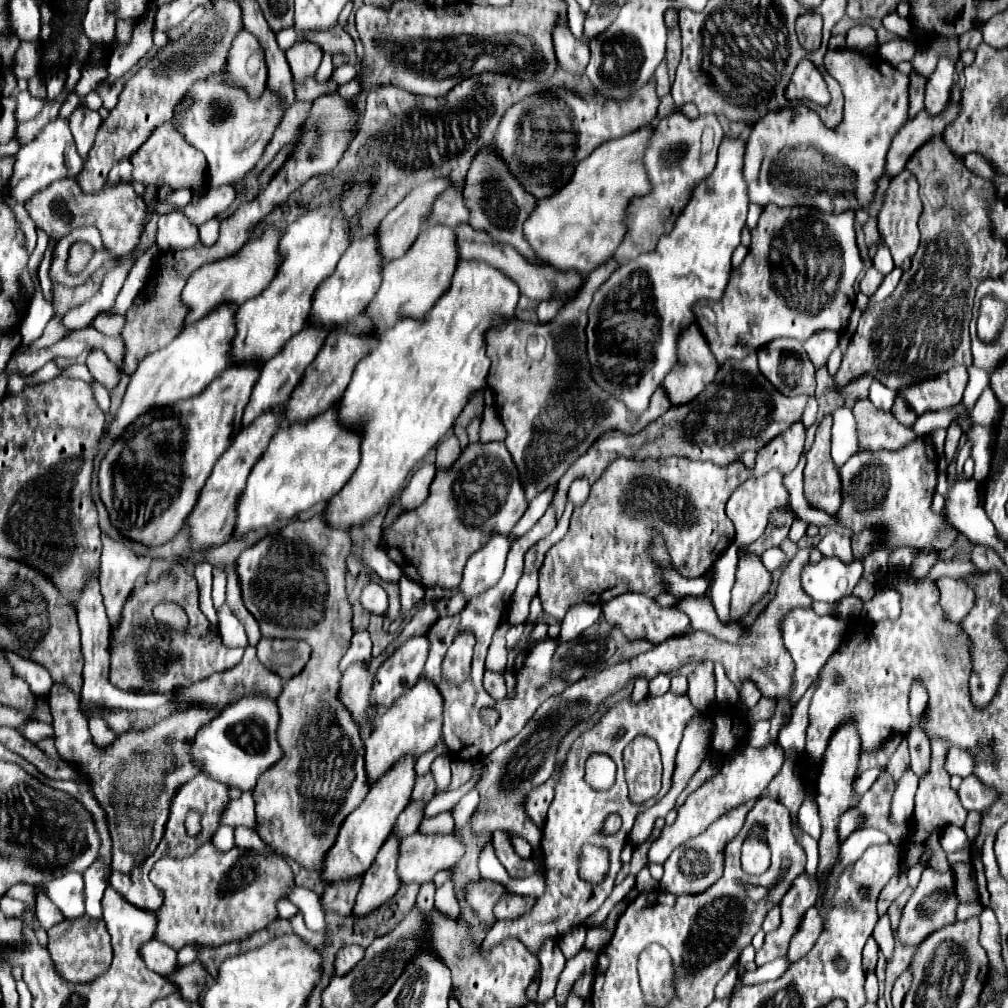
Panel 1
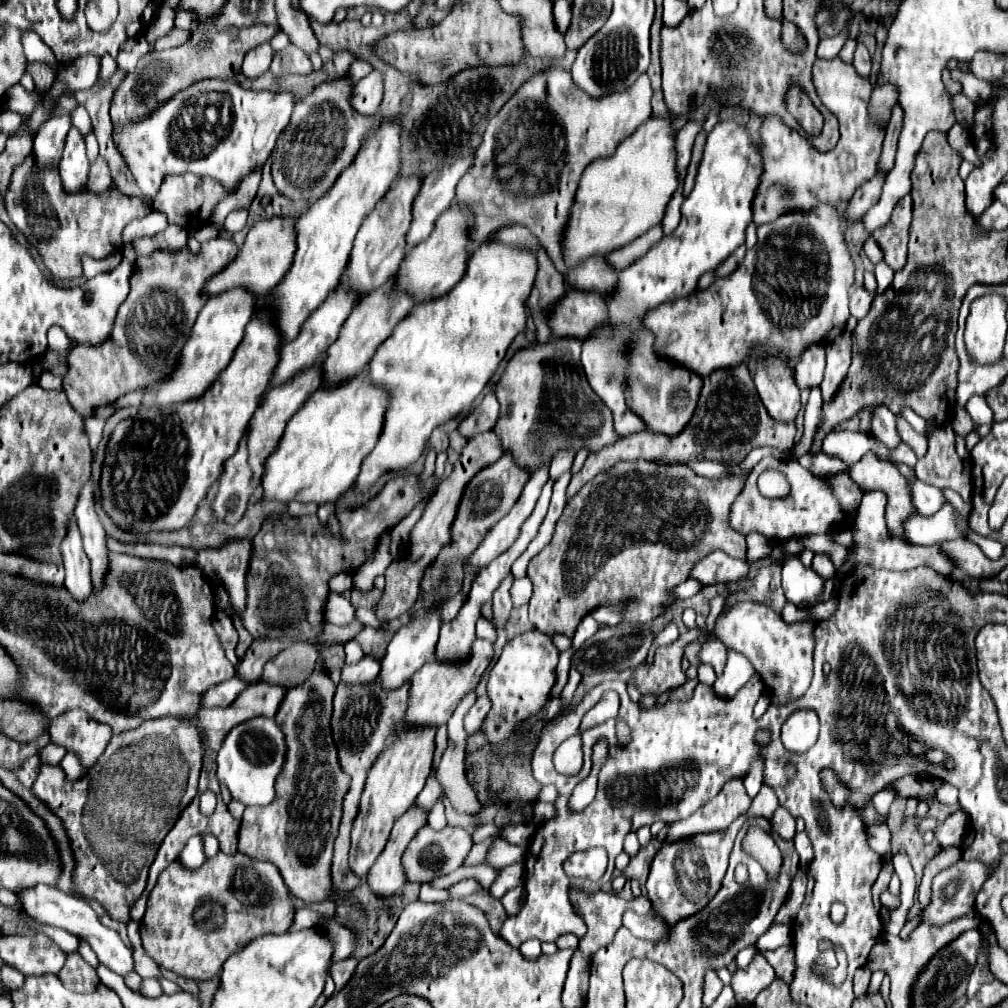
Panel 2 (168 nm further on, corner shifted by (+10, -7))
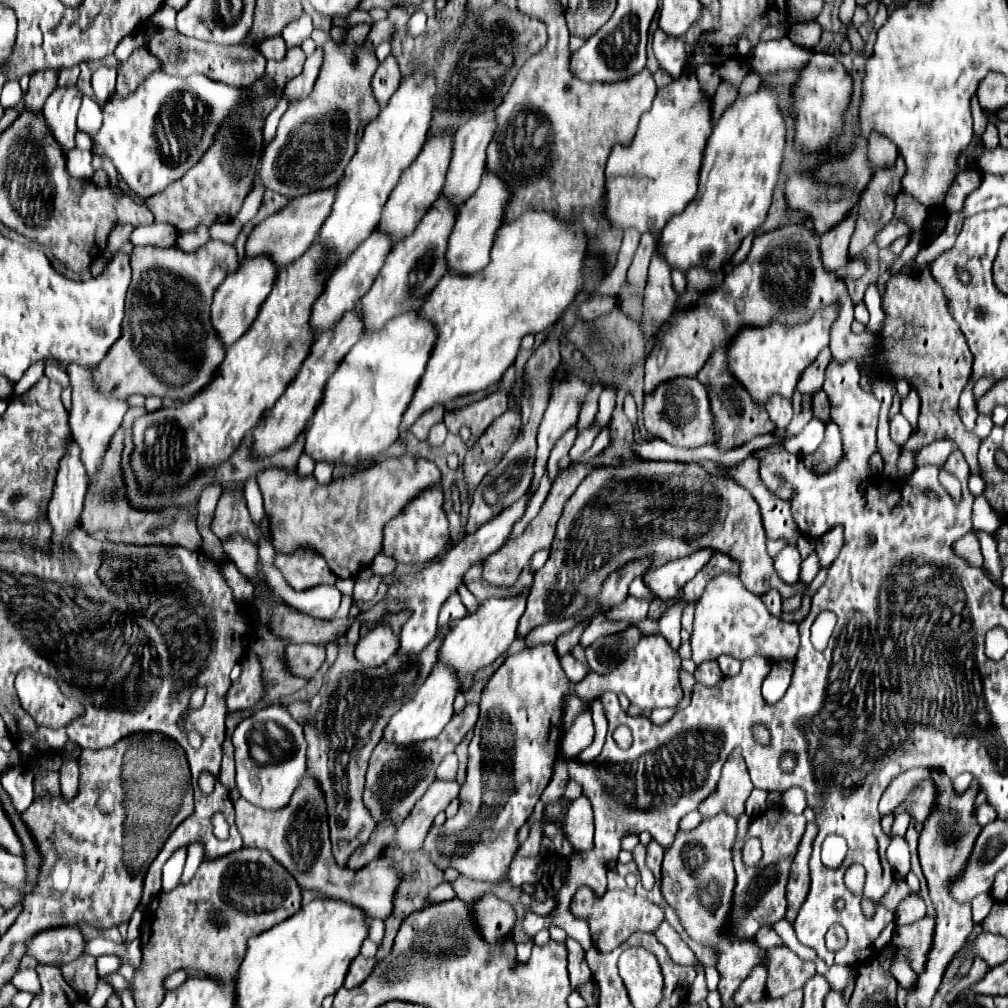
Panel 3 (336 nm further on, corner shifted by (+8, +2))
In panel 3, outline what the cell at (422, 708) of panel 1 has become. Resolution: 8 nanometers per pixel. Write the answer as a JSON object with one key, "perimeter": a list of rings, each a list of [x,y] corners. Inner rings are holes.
{"perimeter":[[[528,592],[514,596],[514,598],[490,598],[480,602],[478,610],[474,614],[468,614],[466,618],[454,622],[454,626],[446,632],[440,646],[440,662],[454,668],[462,682],[462,692],[466,692],[472,686],[472,678],[476,670],[492,664],[498,656],[502,656],[508,646],[516,640],[516,628],[518,620],[524,614]]]}

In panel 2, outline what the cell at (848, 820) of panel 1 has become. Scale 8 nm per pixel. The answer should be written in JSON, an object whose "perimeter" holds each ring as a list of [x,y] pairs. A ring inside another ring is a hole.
{"perimeter":[[[886,824],[869,825],[865,829],[869,846],[881,856],[891,853],[891,834]]]}

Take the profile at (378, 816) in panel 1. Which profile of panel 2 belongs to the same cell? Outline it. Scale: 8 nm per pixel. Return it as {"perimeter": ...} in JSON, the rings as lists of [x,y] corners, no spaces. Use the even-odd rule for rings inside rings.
{"perimeter":[[[434,727],[408,729],[400,731],[396,741],[384,749],[372,769],[362,791],[362,801],[358,815],[352,825],[352,847],[350,847],[350,867],[358,877],[364,877],[380,851],[386,845],[394,821],[404,815],[412,805],[418,793],[422,791],[430,771],[432,771],[432,753],[434,753]]]}

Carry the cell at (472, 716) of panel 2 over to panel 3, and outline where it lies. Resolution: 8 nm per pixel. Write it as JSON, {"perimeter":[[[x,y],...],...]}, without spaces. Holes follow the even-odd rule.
{"perimeter":[[[466,704],[466,708],[454,714],[452,720],[442,730],[442,734],[434,740],[416,742],[410,746],[396,746],[386,740],[380,740],[380,744],[374,748],[370,758],[370,766],[364,782],[364,796],[362,796],[376,824],[382,820],[392,820],[396,826],[404,822],[404,818],[410,814],[414,804],[426,794],[428,786],[436,780],[436,768],[442,762],[442,758],[454,752],[454,748],[462,742],[466,732],[474,728],[476,720],[478,720],[478,706]]]}

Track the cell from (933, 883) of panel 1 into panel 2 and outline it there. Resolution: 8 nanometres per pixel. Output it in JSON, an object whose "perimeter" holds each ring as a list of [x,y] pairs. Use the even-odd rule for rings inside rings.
{"perimeter":[[[958,861],[956,865],[940,871],[936,877],[934,877],[934,883],[932,883],[932,899],[928,903],[928,907],[920,909],[920,921],[928,921],[928,923],[936,923],[936,925],[942,925],[942,923],[950,923],[952,919],[958,919],[966,913],[970,913],[974,909],[974,897],[976,897],[976,891],[980,891],[982,883],[986,881],[988,877],[988,869],[978,863],[978,861]]]}

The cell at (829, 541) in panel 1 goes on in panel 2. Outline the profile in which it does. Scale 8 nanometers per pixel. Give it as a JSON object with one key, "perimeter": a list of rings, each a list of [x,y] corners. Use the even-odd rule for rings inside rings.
{"perimeter":[[[816,553],[816,555],[814,555],[812,569],[814,569],[814,571],[818,571],[824,579],[830,579],[830,577],[834,577],[834,575],[836,575],[836,567],[834,567],[832,559],[830,559],[828,555],[824,555],[824,553]]]}

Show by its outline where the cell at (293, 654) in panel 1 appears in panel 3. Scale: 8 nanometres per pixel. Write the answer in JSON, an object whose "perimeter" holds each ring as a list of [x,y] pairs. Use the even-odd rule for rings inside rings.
{"perimeter":[[[302,644],[300,646],[300,658],[294,662],[288,662],[288,666],[292,668],[292,672],[302,674],[302,676],[314,676],[314,672],[322,666],[326,656],[326,648],[324,646],[316,646],[316,644]]]}

